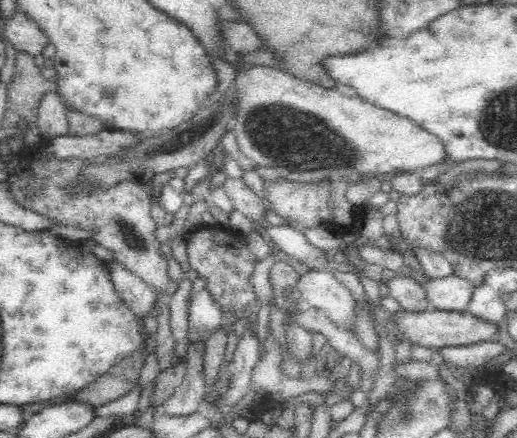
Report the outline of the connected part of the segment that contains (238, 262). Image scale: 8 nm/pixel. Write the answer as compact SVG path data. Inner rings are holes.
M210 226L201 227L186 234L186 240L187 256L191 268L195 269L199 276L202 276L207 281L207 289L212 292L221 306L224 309L228 308L228 306L235 308L241 319L244 309L250 307L257 299L248 278L257 259L247 248L246 240L240 238L234 232L216 230L215 227Z

